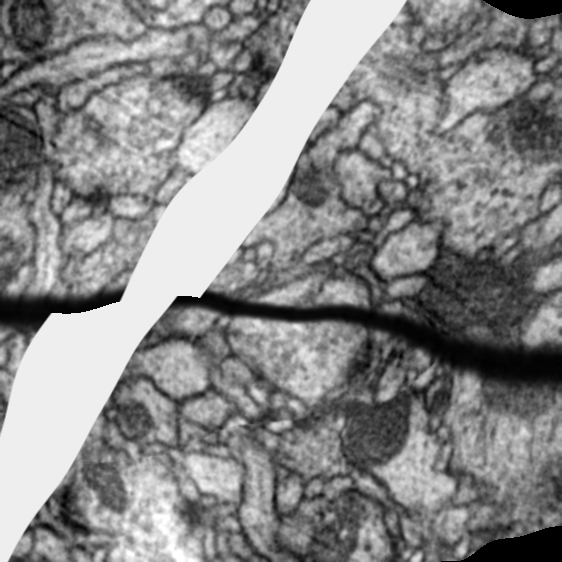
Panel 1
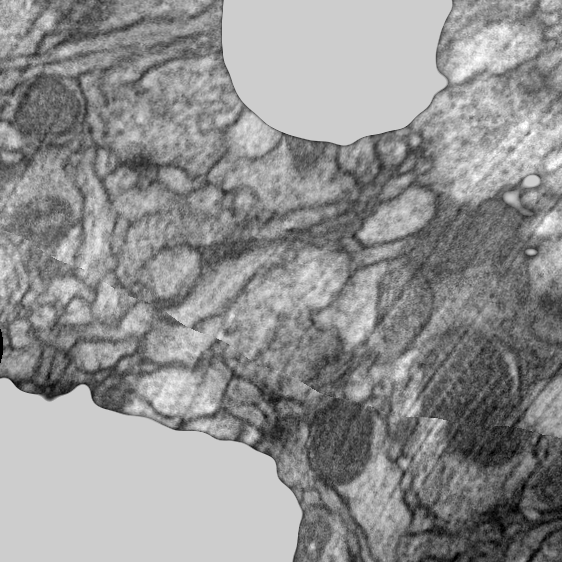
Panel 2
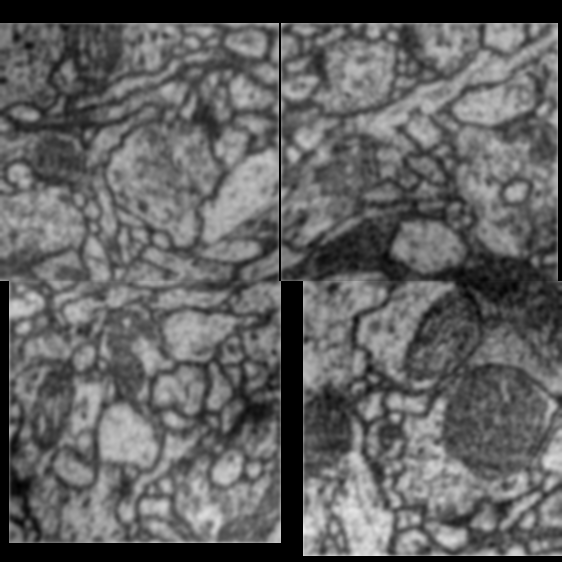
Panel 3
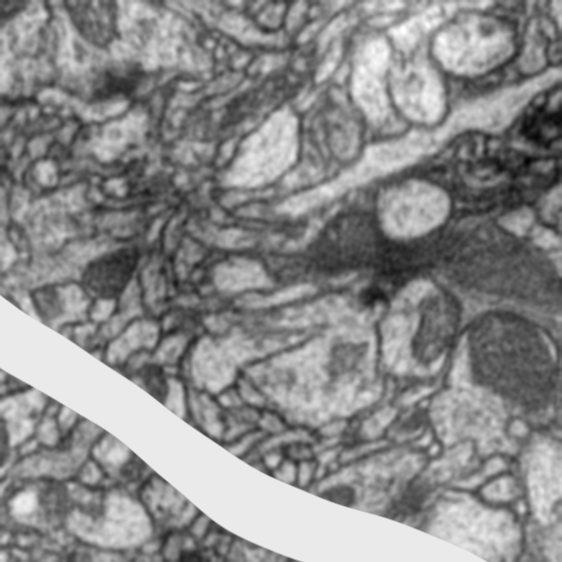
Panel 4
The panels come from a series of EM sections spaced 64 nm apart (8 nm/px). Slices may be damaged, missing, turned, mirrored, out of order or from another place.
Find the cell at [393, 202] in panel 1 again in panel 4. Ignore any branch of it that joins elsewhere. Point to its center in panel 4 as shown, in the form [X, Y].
[426, 86]

